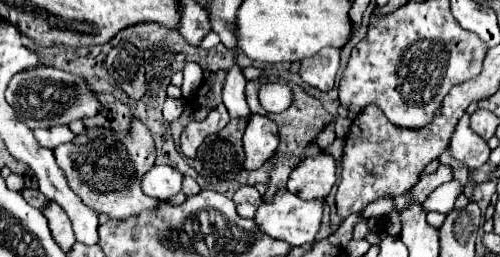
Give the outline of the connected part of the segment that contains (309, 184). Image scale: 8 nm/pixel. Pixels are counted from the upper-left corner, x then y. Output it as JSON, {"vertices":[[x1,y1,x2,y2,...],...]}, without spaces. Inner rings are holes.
{"vertices":[[321,150,317,156,301,160,297,168,293,168,287,190,303,200,323,198,329,194,331,186,337,180,337,158]]}

